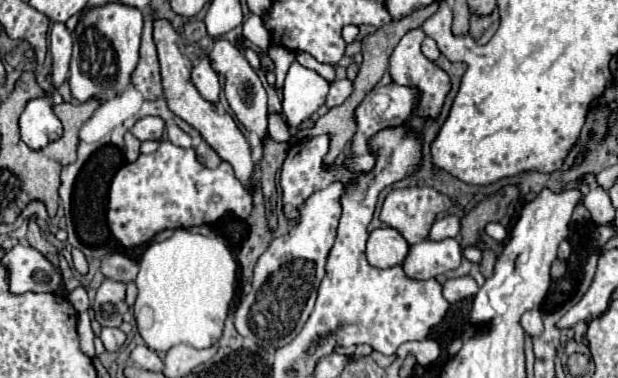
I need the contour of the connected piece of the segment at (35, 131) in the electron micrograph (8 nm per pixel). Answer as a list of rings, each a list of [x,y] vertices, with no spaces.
[[[46,92],[42,98],[30,100],[18,120],[20,138],[30,150],[42,150],[50,142],[62,136],[62,122],[54,114],[52,94]]]

